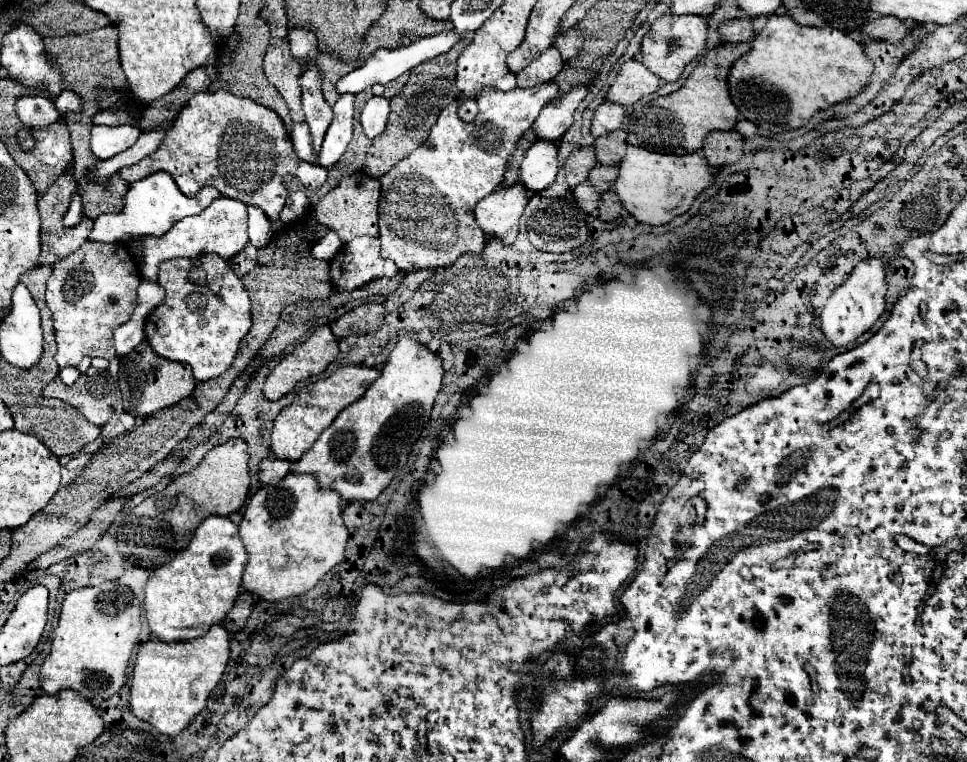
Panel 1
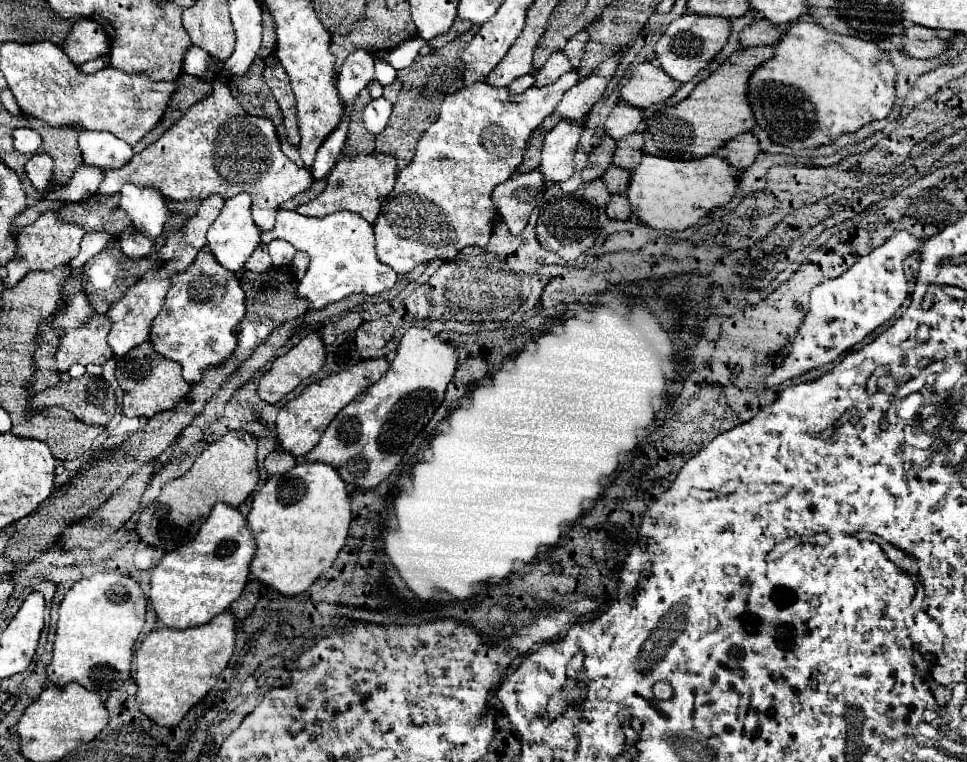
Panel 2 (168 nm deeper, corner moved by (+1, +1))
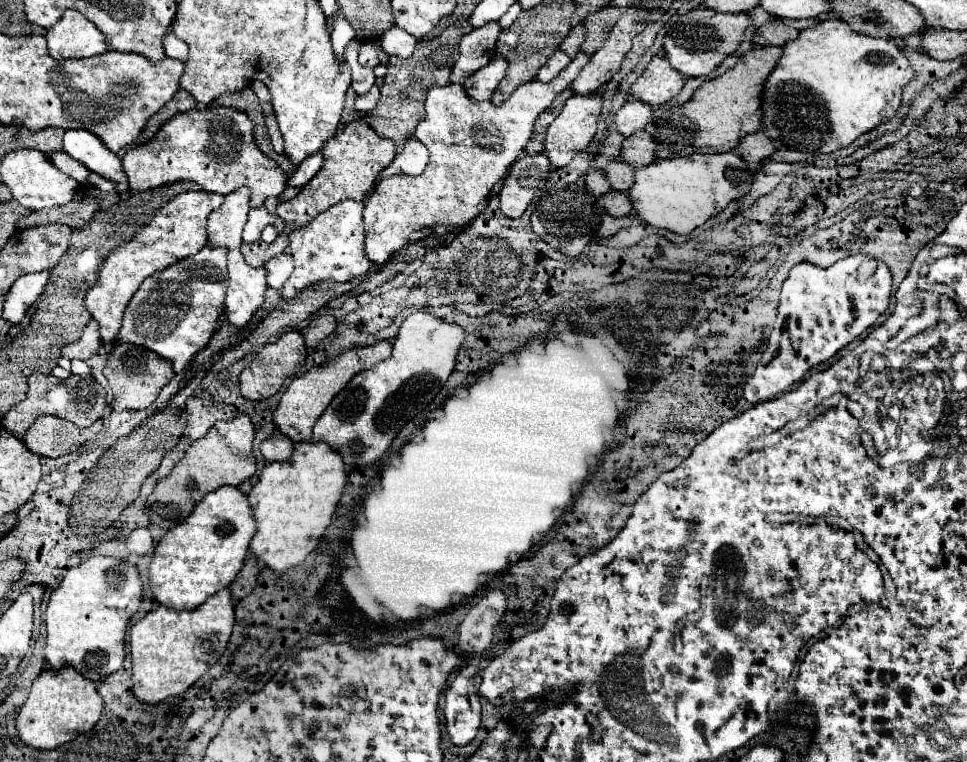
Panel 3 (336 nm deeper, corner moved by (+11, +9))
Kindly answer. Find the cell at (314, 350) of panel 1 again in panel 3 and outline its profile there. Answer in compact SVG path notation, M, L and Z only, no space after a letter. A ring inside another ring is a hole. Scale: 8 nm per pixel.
M297 330L285 332L277 342L261 348L261 352L255 354L253 362L241 372L241 378L239 378L241 394L249 400L263 400L263 398L277 394L283 386L283 380L293 376L305 364L305 360L307 360L307 348L305 348L305 340L301 332Z

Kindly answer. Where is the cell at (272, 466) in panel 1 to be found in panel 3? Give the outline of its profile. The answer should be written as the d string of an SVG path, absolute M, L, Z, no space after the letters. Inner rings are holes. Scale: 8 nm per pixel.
M285 436L267 438L261 444L261 454L269 462L285 462L285 460L289 460L291 452L293 452L293 442L289 438L285 438Z

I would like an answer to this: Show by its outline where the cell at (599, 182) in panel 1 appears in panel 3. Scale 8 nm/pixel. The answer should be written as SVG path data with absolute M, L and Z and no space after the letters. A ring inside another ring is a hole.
M613 160L613 164L607 164L607 168L605 168L605 176L607 176L611 188L619 190L619 192L627 192L631 188L633 172L635 172L633 166L619 162L619 160Z

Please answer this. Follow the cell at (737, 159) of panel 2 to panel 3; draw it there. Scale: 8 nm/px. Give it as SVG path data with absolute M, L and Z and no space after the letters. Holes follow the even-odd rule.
M755 132L755 134L743 136L735 152L741 158L745 158L747 164L759 164L761 160L769 158L775 152L775 146L773 146L773 140L767 138L763 132Z

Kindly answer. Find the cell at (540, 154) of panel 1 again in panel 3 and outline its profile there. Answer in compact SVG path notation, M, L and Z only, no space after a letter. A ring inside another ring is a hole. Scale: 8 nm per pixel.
M587 94L587 96L571 96L559 116L553 120L553 124L547 128L545 134L545 156L549 158L553 168L563 168L571 162L571 158L579 152L585 150L589 140L595 136L597 130L597 118L601 112L601 96L599 94Z

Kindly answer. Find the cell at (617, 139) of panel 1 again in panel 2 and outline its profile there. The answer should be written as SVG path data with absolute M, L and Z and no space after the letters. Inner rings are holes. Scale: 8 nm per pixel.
M635 132L631 136L625 136L619 140L619 148L615 150L615 160L613 164L619 168L633 170L639 166L639 160L643 158L643 134Z

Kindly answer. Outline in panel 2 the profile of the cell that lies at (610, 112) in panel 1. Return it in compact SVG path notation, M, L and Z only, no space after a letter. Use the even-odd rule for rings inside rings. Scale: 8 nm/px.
M629 104L615 106L605 122L605 134L615 140L621 140L631 132L639 132L641 128L643 128L643 110Z

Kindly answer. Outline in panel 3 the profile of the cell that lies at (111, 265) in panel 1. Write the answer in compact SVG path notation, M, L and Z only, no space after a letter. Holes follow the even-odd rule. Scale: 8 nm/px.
M89 320L87 328L83 330L81 338L77 342L71 342L71 344L65 344L61 348L61 356L63 358L79 358L79 360L89 360L93 354L97 354L101 346L101 336L99 336L99 324L97 320Z

